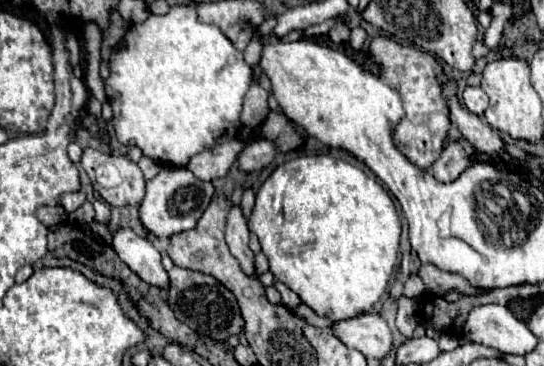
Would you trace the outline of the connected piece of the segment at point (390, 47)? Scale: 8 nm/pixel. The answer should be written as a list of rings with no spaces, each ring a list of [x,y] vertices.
[[[375,38],[369,46],[369,54],[375,62],[381,66],[381,80],[389,86],[393,86],[401,98],[405,108],[405,118],[397,124],[397,130],[393,132],[393,138],[399,146],[399,150],[421,170],[427,170],[441,154],[443,144],[447,140],[451,122],[449,112],[445,106],[445,100],[441,96],[441,82],[437,74],[441,72],[439,62],[415,46],[405,46],[395,42],[393,38]]]

